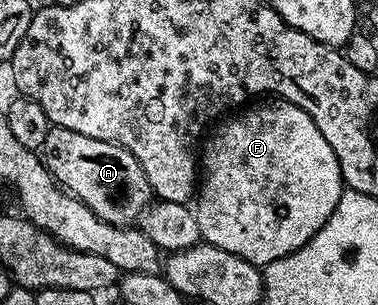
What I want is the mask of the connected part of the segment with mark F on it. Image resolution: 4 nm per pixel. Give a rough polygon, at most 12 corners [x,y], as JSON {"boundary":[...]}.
{"boundary":[[300,107],[223,120],[196,197],[209,240],[265,267],[344,188]]}

